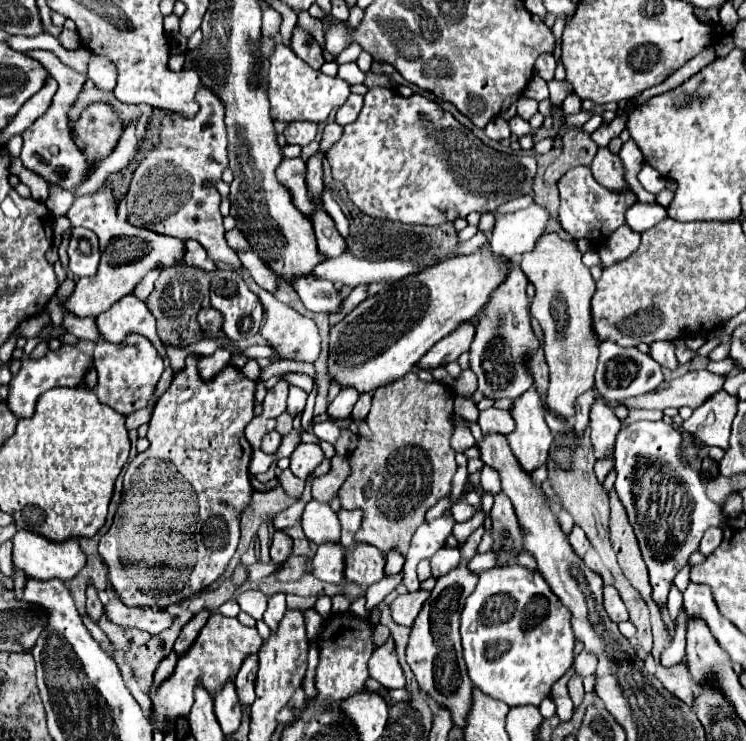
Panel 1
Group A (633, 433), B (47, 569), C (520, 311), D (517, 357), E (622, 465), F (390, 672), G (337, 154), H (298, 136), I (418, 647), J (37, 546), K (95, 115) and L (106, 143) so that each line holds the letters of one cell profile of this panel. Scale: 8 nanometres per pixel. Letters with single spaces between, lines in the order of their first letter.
A E
B J
C D
F
G
H
I
K L

